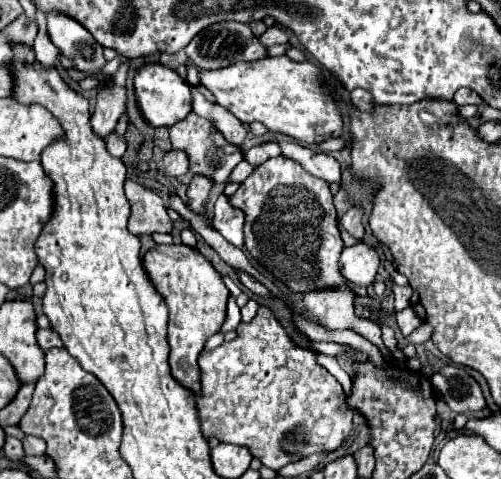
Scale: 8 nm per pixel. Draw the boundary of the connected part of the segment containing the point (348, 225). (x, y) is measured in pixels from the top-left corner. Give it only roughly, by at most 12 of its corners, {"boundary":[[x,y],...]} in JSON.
{"boundary":[[359,206],[341,216],[341,224],[351,236],[363,238],[363,212]]}

